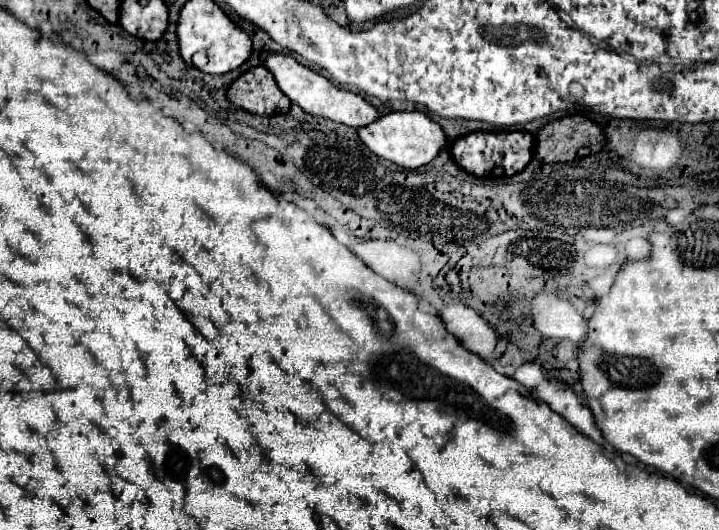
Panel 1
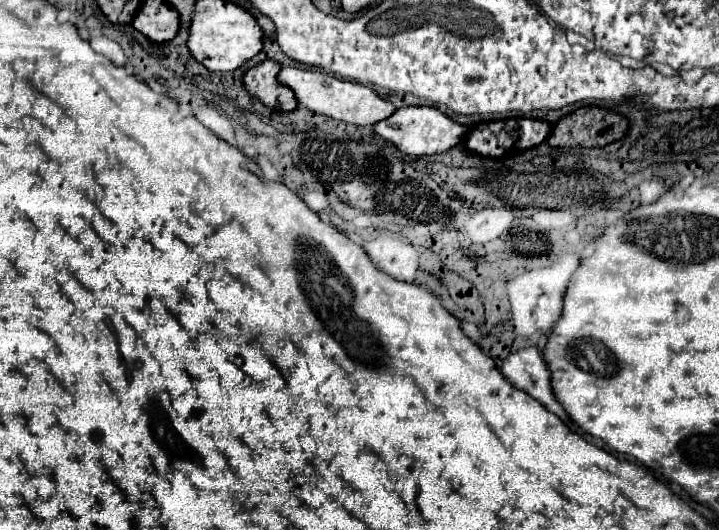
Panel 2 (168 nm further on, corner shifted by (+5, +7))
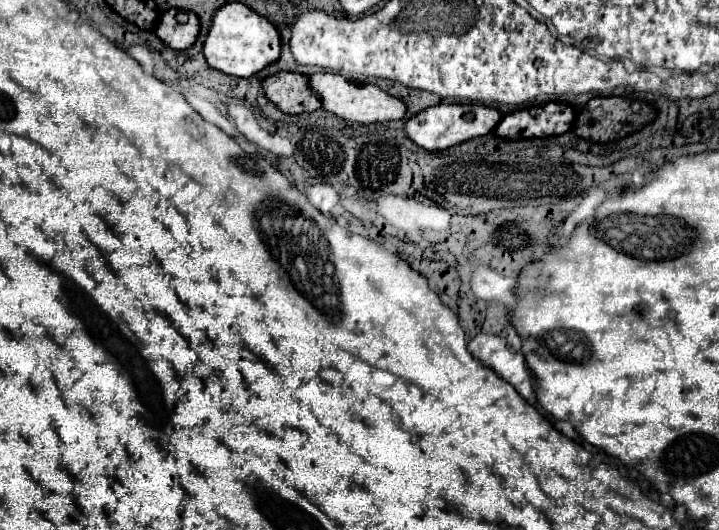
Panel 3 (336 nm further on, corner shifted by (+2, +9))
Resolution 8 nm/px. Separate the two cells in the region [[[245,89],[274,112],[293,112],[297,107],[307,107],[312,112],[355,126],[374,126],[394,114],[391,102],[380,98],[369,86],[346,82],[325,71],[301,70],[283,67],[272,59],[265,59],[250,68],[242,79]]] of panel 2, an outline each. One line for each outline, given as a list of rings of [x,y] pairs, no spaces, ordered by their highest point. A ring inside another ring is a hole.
[[[265,59],[243,76],[245,89],[274,112],[293,112],[299,107],[297,98],[289,88],[279,82],[282,66],[272,59]]]
[[[283,67],[279,71],[279,82],[293,90],[298,105],[307,107],[312,112],[335,119],[335,121],[354,124],[355,126],[374,126],[394,114],[396,108],[391,102],[380,98],[369,86],[346,82],[325,71],[301,70],[296,67]]]

